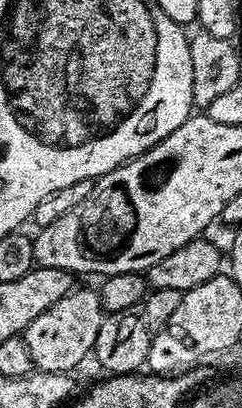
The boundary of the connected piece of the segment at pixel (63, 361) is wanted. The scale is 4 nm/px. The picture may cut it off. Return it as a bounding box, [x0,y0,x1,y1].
[24,286,103,373]

